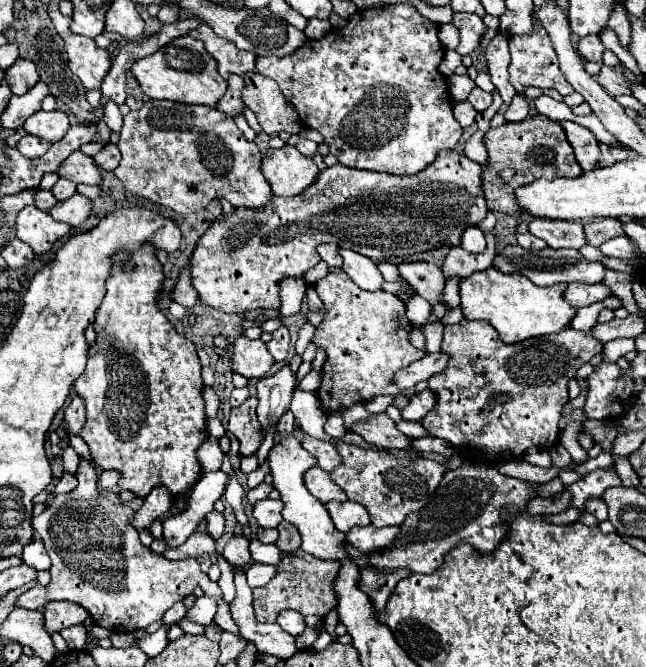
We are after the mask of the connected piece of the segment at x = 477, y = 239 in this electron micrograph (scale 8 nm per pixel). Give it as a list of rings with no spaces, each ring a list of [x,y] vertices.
[[[472,226],[472,228],[468,228],[468,230],[462,234],[460,246],[462,246],[466,252],[470,252],[470,254],[480,254],[480,252],[484,252],[484,248],[486,248],[484,234],[482,234],[476,226]]]

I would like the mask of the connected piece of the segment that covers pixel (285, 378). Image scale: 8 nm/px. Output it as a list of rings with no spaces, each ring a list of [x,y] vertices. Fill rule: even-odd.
[[[284,366],[280,368],[276,374],[270,374],[266,378],[262,378],[258,382],[258,418],[262,422],[262,430],[266,432],[266,428],[278,420],[292,402],[292,386],[294,386],[296,378],[292,376],[290,368]]]

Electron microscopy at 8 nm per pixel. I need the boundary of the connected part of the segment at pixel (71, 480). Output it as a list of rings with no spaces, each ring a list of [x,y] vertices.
[[[64,472],[64,476],[60,476],[60,480],[58,480],[54,492],[56,492],[56,494],[66,494],[66,492],[74,490],[74,486],[76,486],[76,478],[74,478],[74,474]]]

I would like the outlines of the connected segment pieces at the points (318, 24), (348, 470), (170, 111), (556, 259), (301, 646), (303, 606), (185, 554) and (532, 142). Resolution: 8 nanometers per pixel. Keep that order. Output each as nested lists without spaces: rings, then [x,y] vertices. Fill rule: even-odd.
[[[310,18],[310,20],[308,20],[308,26],[306,26],[306,30],[304,30],[304,34],[306,34],[308,38],[312,38],[312,40],[318,40],[318,38],[326,36],[330,30],[332,30],[332,26],[330,26],[328,20]]]
[[[338,442],[336,450],[342,464],[330,472],[334,484],[342,488],[348,500],[354,500],[368,508],[372,526],[398,526],[404,522],[406,514],[420,510],[430,502],[438,482],[442,480],[446,468],[436,460],[424,458],[400,458],[386,450],[360,448],[350,442]]]
[[[148,100],[138,112],[130,112],[124,116],[118,148],[122,152],[122,162],[114,170],[114,176],[124,184],[124,188],[160,206],[172,208],[178,214],[200,212],[214,198],[224,198],[236,208],[262,208],[272,200],[270,184],[260,170],[262,154],[258,146],[254,142],[248,142],[232,122],[232,118],[222,114],[218,108],[180,104],[170,100]]]
[[[508,244],[500,254],[494,256],[492,266],[504,274],[522,274],[528,280],[532,280],[538,286],[552,286],[558,282],[570,284],[570,282],[586,282],[586,284],[596,284],[602,282],[606,268],[600,262],[586,262],[578,250],[552,250],[552,248],[542,248],[542,250],[524,250],[518,244]]]
[[[306,628],[298,638],[296,638],[296,646],[298,646],[298,650],[306,650],[314,640],[318,638],[318,634],[316,634],[316,630],[314,628]]]
[[[298,548],[294,552],[284,552],[276,568],[276,576],[266,586],[254,590],[252,606],[258,622],[274,622],[276,616],[286,608],[292,608],[300,614],[326,616],[338,604],[334,592],[334,580],[340,570],[338,560],[322,560]]]
[[[198,530],[186,540],[186,544],[182,544],[178,550],[164,550],[164,558],[170,558],[170,562],[174,560],[186,560],[186,558],[196,558],[200,554],[212,554],[214,552],[214,540],[208,534],[198,534]]]
[[[542,114],[526,118],[522,122],[508,122],[500,128],[490,128],[484,134],[484,146],[488,152],[488,162],[486,166],[482,166],[482,190],[492,212],[520,216],[522,212],[514,202],[514,188],[526,186],[538,178],[578,178],[582,174],[582,168],[572,154],[572,146],[568,144],[566,134],[562,134],[562,126]],[[504,168],[512,168],[516,172],[510,182],[502,182],[498,176]]]

